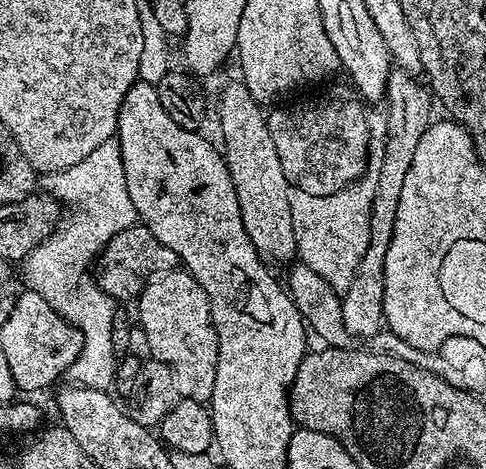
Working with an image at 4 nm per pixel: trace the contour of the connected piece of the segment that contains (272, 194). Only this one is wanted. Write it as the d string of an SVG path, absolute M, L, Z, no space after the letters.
M235 80L220 93L220 133L224 136L224 161L236 188L242 223L261 258L291 262L297 251L294 223L290 219L290 186L286 175L282 175L282 163L278 163L278 151L274 151L274 139L270 139L265 110L260 110L263 109L261 102L253 99L243 80Z

